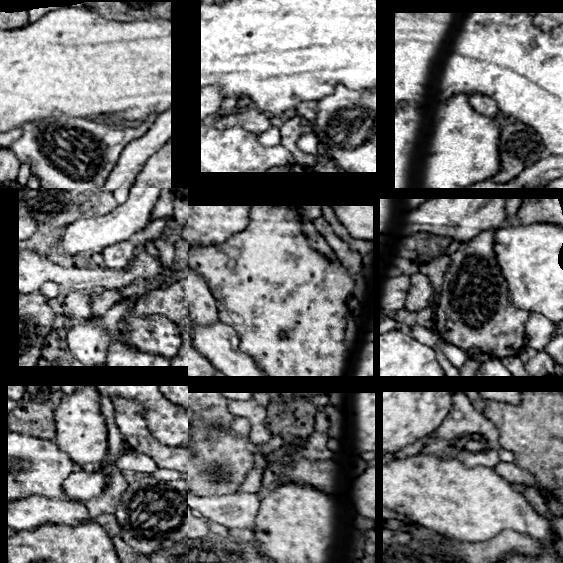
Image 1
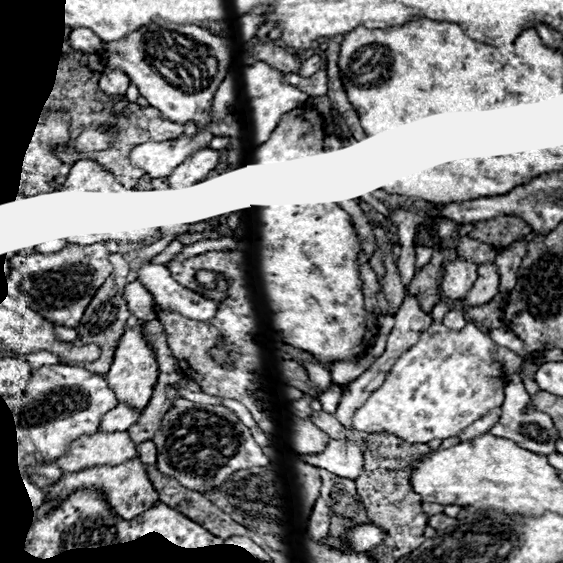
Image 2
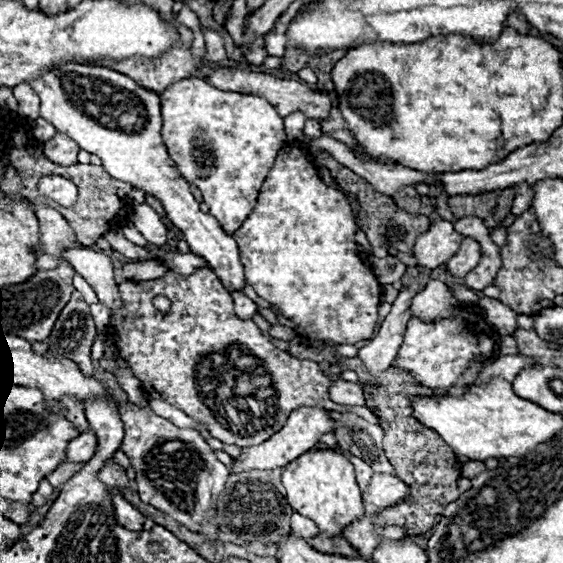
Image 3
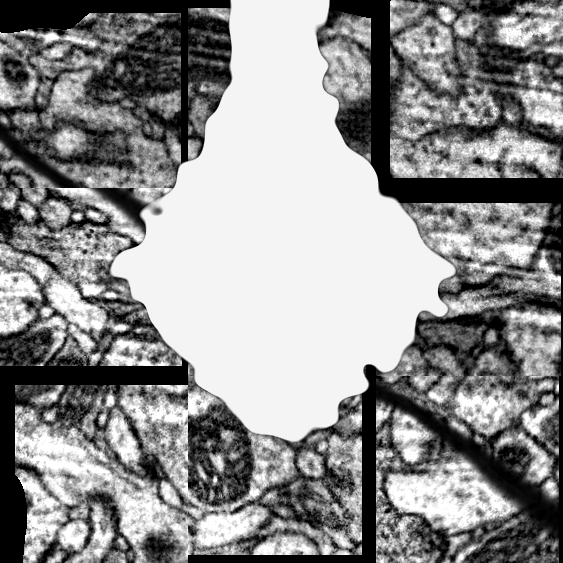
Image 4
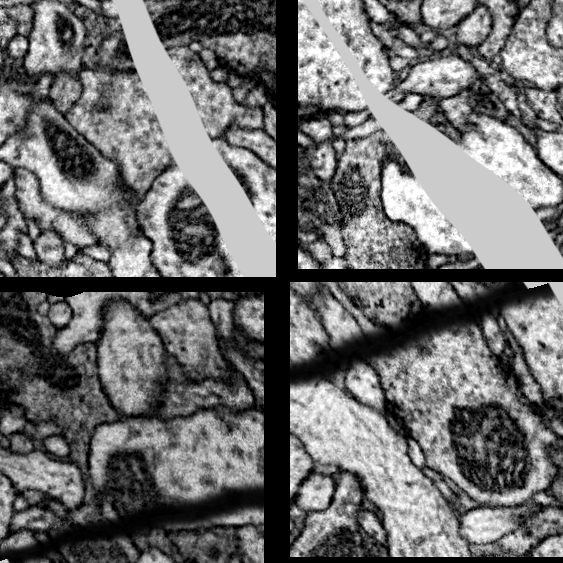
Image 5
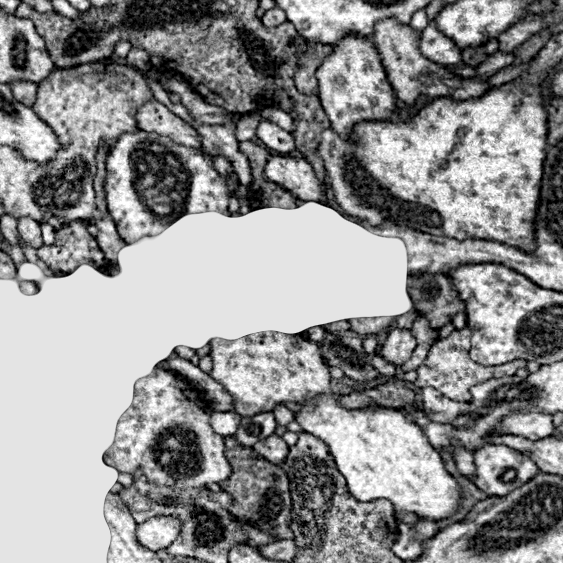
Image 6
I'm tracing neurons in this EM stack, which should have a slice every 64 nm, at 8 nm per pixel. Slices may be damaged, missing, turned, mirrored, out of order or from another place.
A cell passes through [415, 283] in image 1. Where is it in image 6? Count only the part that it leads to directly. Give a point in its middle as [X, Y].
[400, 347]

